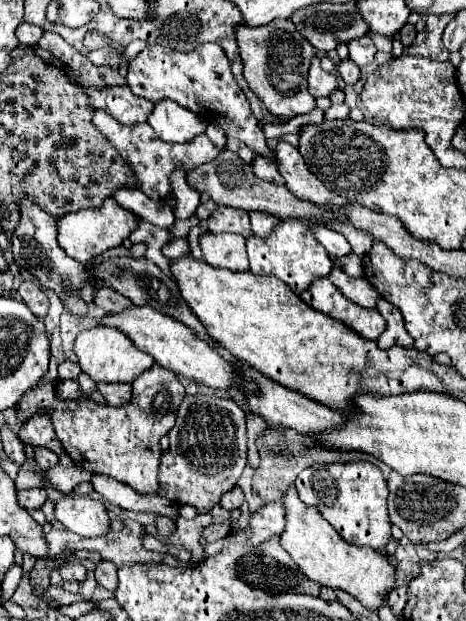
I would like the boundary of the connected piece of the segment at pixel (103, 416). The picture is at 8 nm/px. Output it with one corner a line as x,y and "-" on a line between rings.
157,362
153,364
153,368
143,372
143,376
139,376
131,386
133,386
131,400
125,406
111,408
107,404
97,404
93,400
61,400
55,394
55,382
47,382
47,384
31,388
21,398
19,420
25,422
31,414
41,412
41,410
49,412
49,402
51,402
51,420
53,420
57,438
61,440
65,452
71,456
71,460
75,460
77,466
81,466
83,470
89,470
91,474
111,476
111,478
115,478
123,484
129,484
133,490
137,490
141,494
157,494
157,488
159,488
159,456
161,456
159,440
165,434
169,434
169,430
173,428
177,408
185,398
185,388
177,380
175,372
167,372
167,368
159,366

